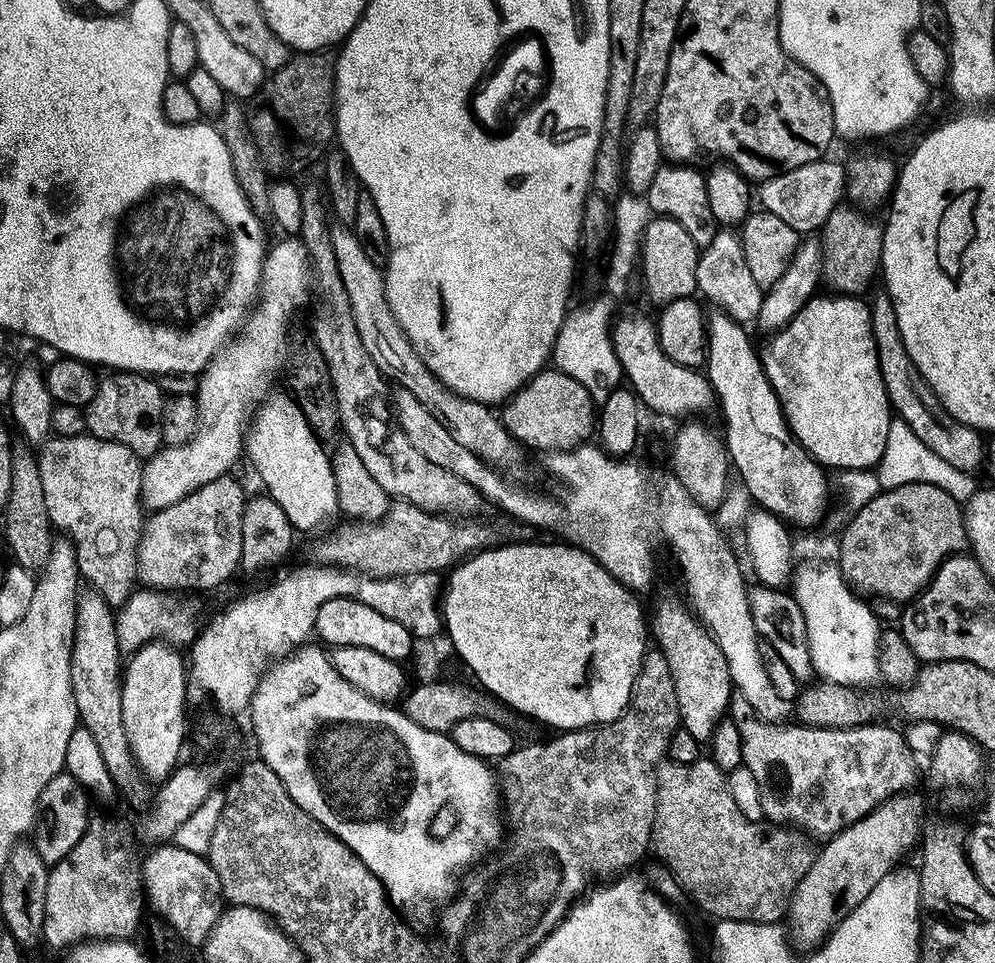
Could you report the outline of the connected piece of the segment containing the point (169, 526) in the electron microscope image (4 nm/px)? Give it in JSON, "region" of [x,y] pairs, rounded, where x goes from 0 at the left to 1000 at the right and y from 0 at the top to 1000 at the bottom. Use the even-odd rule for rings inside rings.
{"region":[[[226,493],[211,501],[207,501],[203,506],[196,508],[189,515],[181,520],[167,522],[165,529],[157,537],[148,541],[146,550],[141,557],[141,589],[139,598],[148,610],[158,613],[185,613],[181,611],[217,611],[220,606],[225,606],[237,594],[237,589],[242,589],[245,576],[243,575],[243,540],[245,538],[245,525],[247,522],[247,510],[239,499],[233,498],[232,493]]]}

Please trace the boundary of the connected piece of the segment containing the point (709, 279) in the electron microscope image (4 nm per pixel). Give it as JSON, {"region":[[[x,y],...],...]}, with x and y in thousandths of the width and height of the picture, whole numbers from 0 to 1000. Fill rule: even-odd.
{"region":[[[736,239],[721,240],[714,253],[705,261],[699,277],[699,303],[708,306],[714,315],[721,316],[729,329],[741,334],[756,334],[761,331],[766,310],[766,299],[764,301],[763,297],[751,275],[745,246]]]}

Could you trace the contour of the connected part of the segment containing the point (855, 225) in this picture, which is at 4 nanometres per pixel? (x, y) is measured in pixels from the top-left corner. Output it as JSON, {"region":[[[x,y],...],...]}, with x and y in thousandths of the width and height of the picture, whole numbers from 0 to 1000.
{"region":[[[845,214],[838,217],[834,222],[834,226],[830,226],[826,238],[826,256],[827,256],[827,273],[826,273],[826,291],[827,294],[832,294],[837,304],[846,307],[859,307],[867,304],[867,299],[875,293],[876,290],[881,290],[884,273],[884,259],[886,256],[886,237],[882,232],[879,233],[867,219],[861,218],[856,214]]]}

